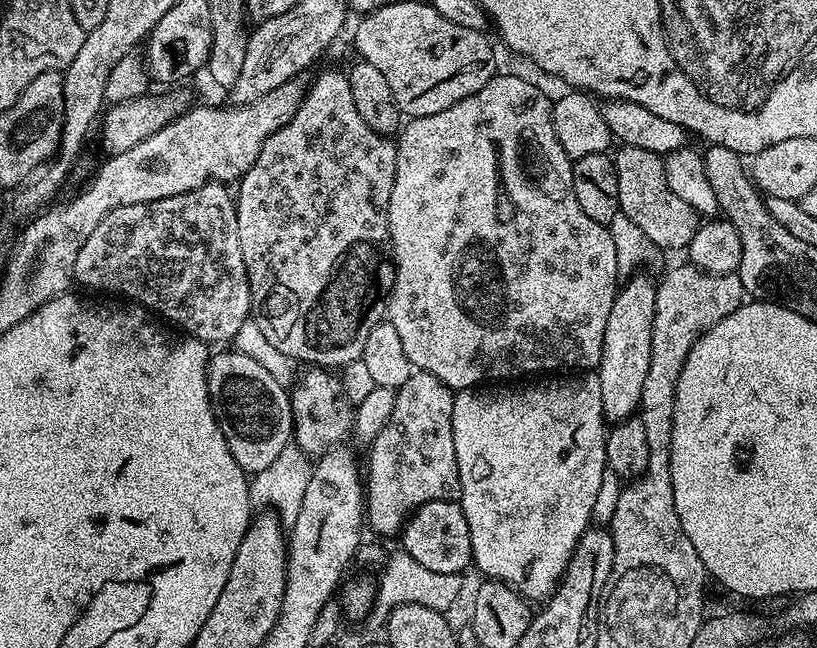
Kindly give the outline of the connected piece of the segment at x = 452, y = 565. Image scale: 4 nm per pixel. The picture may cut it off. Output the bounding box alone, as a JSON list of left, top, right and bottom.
[403,500,473,576]

